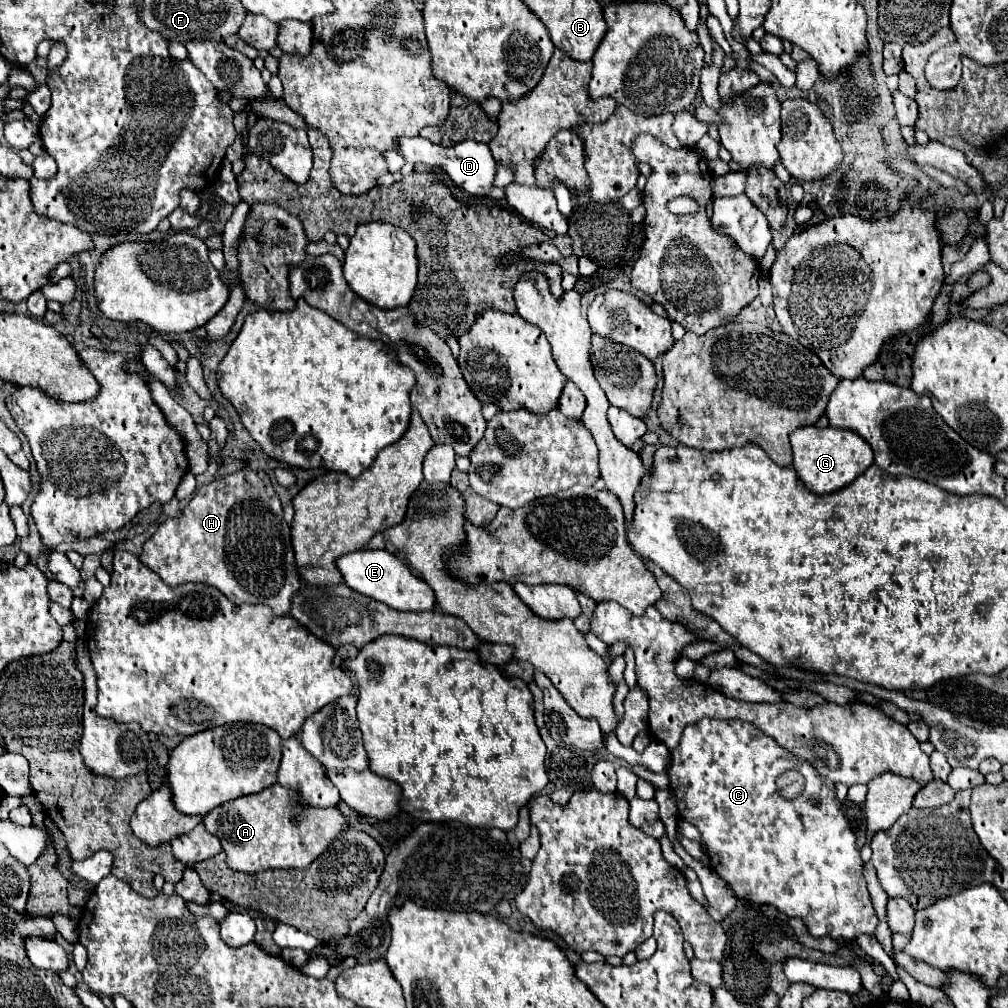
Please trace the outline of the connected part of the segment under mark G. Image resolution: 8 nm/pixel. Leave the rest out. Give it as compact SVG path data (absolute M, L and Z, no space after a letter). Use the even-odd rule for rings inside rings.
M800 427L790 435L792 443L792 455L794 455L794 471L804 481L804 485L812 493L834 493L842 489L844 485L850 485L864 469L868 469L874 463L874 453L868 447L866 441L858 433L852 431L840 431L834 427Z

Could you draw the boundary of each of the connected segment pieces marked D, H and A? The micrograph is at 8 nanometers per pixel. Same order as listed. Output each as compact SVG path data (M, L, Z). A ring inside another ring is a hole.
M402 137L400 153L412 165L426 165L430 169L434 169L434 167L442 169L454 181L456 187L460 187L476 197L482 197L492 189L492 181L494 181L494 175L498 169L498 163L492 159L490 147L486 143L478 143L478 141L460 141L452 147L442 147L424 137Z
M242 469L226 477L216 477L212 483L200 487L182 515L166 519L146 541L140 559L172 587L182 583L206 583L218 587L236 605L264 603L276 615L288 615L292 595L300 587L290 541L290 525L284 521L280 499L264 471Z
M278 783L260 793L232 799L204 817L206 829L216 835L226 851L226 863L242 873L258 873L264 869L306 869L326 847L348 829L348 821L338 809L300 809L294 795ZM292 815L300 817L300 825L292 825Z

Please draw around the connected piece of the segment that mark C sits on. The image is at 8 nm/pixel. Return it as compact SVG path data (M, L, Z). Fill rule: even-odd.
M702 719L702 721L688 725L684 729L684 735L682 735L678 747L672 751L672 763L668 767L668 777L670 777L670 791L676 797L680 815L700 831L702 841L708 849L708 857L712 861L710 863L712 869L732 887L732 891L736 893L738 899L744 899L744 901L750 901L756 905L772 905L788 917L798 917L804 921L804 925L808 927L808 933L814 937L832 937L832 939L856 941L860 935L874 935L874 931L878 927L878 915L874 911L874 905L872 905L872 899L870 899L870 893L866 887L866 879L862 875L860 851L854 845L856 837L850 829L848 819L842 813L842 803L836 797L834 783L828 781L826 777L822 777L820 773L816 773L816 769L812 765L796 759L788 749L782 749L780 745L776 745L776 741L772 737L768 737L766 733L762 733L756 725L750 725L750 723L738 721L738 719ZM790 769L804 775L804 791L802 791L802 795L798 795L794 799L784 799L776 787L776 779L784 771L790 771Z

